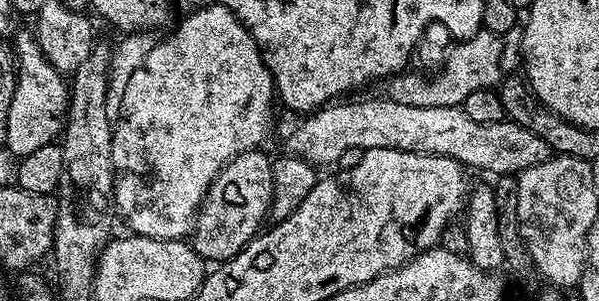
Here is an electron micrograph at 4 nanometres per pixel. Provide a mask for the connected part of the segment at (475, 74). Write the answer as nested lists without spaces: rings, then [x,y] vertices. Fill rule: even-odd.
[[[522,27],[505,30],[505,34],[493,34],[481,30],[476,36],[456,43],[447,53],[447,60],[442,68],[430,75],[422,71],[404,70],[388,79],[386,99],[401,102],[405,106],[449,106],[458,108],[463,105],[465,98],[473,94],[473,90],[486,88],[498,89],[499,83],[512,75],[521,64],[521,45],[523,43]],[[516,67],[516,68],[515,68]],[[423,75],[423,76],[422,76]]]

